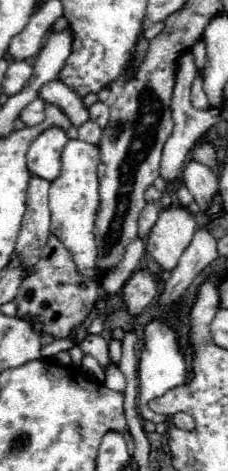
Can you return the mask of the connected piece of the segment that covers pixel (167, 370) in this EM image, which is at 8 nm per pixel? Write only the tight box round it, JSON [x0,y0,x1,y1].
[138,322,190,422]

